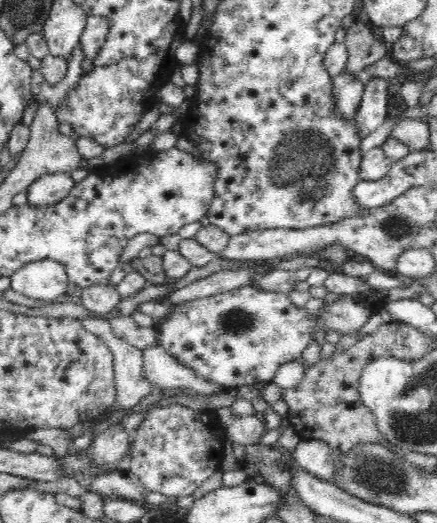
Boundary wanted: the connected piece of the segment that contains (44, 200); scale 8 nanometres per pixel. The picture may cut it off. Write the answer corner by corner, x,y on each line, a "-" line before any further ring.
70,172
45,174
36,179
26,190
28,203
31,206
48,206
59,203
75,187

